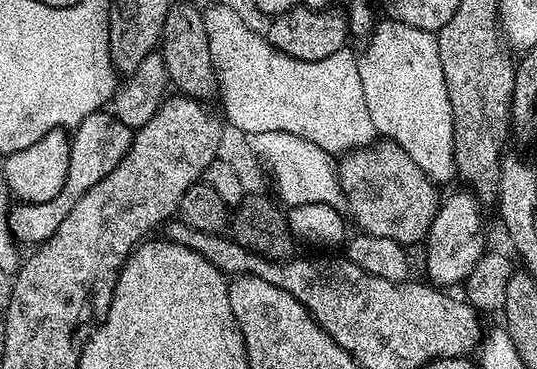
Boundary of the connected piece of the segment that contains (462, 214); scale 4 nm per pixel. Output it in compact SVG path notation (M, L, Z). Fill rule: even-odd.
M462 189L456 195L451 195L442 200L439 204L439 212L433 217L433 225L429 229L425 240L427 247L427 275L426 278L432 284L443 289L451 289L454 283L462 284L473 273L473 265L477 265L479 258L485 253L483 247L483 215L479 212L480 202L470 190Z

